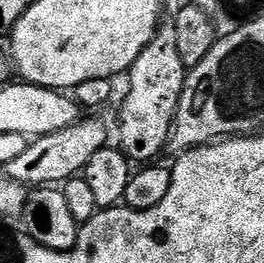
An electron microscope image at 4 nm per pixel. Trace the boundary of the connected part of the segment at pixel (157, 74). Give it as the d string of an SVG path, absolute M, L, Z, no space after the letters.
M170 23L161 24L154 39L134 59L132 68L126 74L128 94L120 109L120 141L118 148L133 163L152 163L163 149L167 150L172 135L174 115L182 99L186 70L178 56L174 27Z

